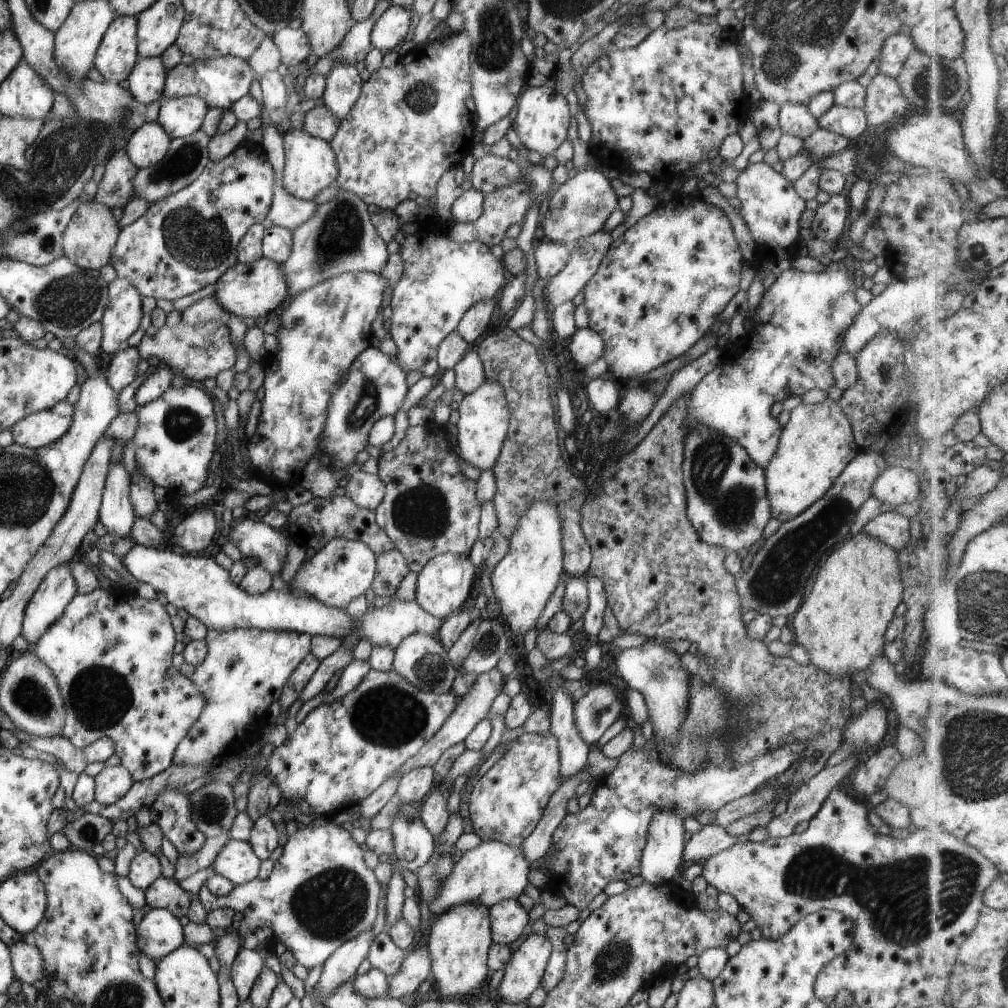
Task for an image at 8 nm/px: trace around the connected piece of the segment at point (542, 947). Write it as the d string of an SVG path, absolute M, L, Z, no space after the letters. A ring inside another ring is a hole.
M531 933L525 942L511 954L504 968L504 978L497 988L499 1002L524 1003L541 986L552 946L543 935Z

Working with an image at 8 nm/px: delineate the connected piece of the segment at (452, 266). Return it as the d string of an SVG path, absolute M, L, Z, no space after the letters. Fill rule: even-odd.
M436 220L416 221L417 231L406 237L404 246L399 248L405 270L396 279L395 288L390 297L392 316L390 318L389 337L398 346L397 362L406 373L417 371L422 377L433 377L438 372L437 353L440 342L455 331L462 316L470 306L481 301L497 298L500 291L508 282L508 276L504 275L502 260L497 260L491 248L476 243L456 243L447 238L448 231L441 229L428 229L429 224L436 224Z

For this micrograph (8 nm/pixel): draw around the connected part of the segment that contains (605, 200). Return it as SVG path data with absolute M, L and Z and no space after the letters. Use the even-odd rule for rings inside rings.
M605 169L578 171L574 178L568 179L555 190L550 198L550 208L540 227L545 238L551 242L574 244L602 230L605 221L616 210L618 204L619 198L606 176Z

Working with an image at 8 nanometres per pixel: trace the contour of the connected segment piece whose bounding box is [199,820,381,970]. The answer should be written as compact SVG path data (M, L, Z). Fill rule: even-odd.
M331 820L322 824L320 827L306 826L304 828L299 828L295 834L289 836L288 842L283 847L284 852L280 859L275 862L274 870L270 874L268 880L259 880L258 878L253 879L251 882L246 882L241 885L236 885L234 890L232 890L228 895L225 896L215 896L207 888L206 882L200 888L199 898L201 904L207 913L214 910L226 908L231 909L234 912L242 913L242 922L240 922L240 927L237 932L239 933L239 940L241 943L241 949L260 949L261 947L267 947L267 949L274 950L277 943L282 943L289 952L295 957L297 964L312 970L319 965L324 964L324 962L337 950L340 949L342 944L349 942L351 939L357 938L360 934L369 932L375 923L376 917L378 915L378 902L380 900L381 883L377 881L375 873L366 866L363 860L363 851L361 850L359 844L357 844L348 832L341 825L333 824Z

